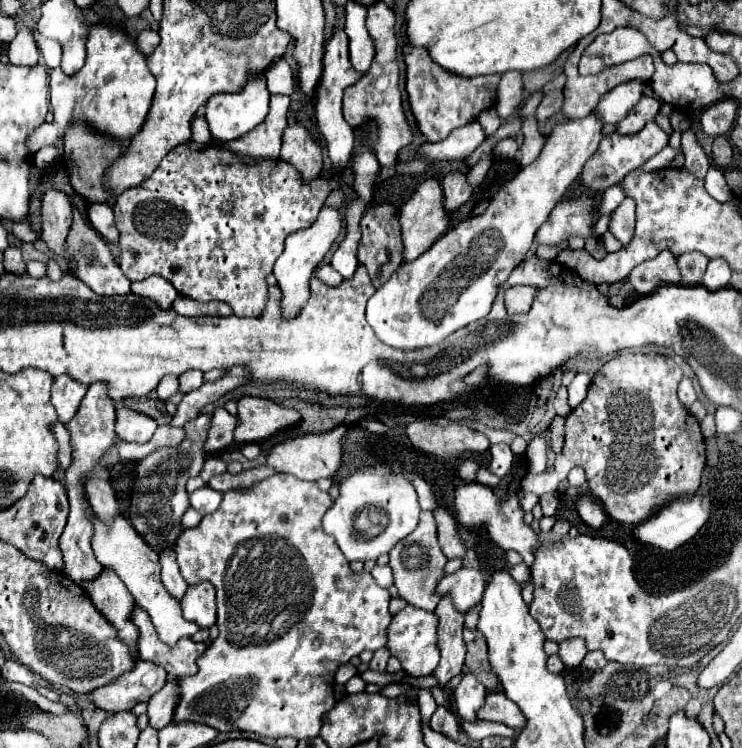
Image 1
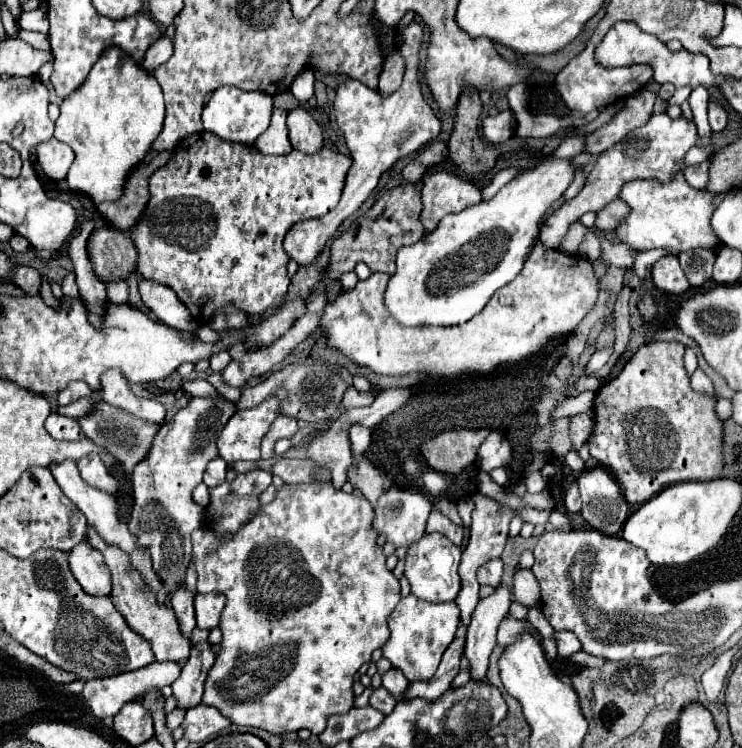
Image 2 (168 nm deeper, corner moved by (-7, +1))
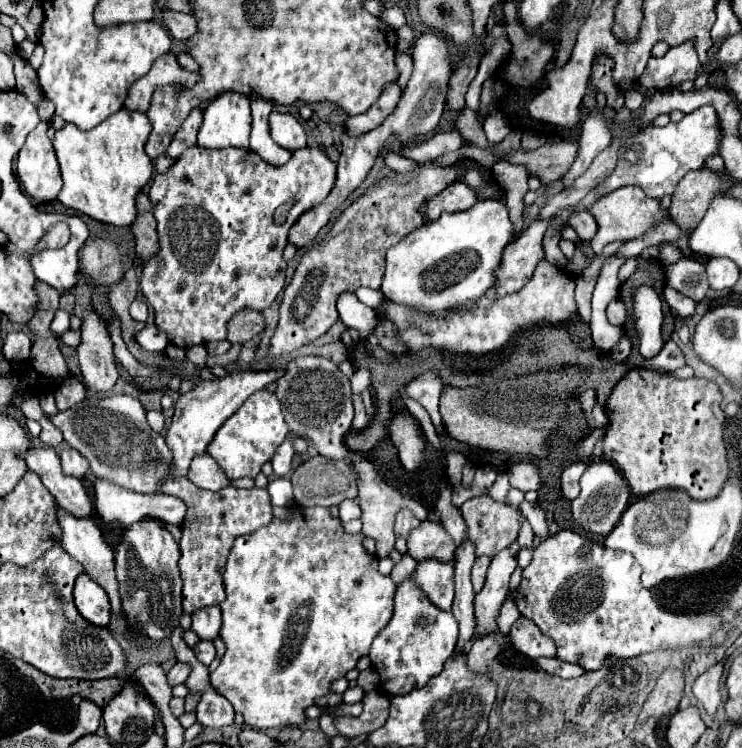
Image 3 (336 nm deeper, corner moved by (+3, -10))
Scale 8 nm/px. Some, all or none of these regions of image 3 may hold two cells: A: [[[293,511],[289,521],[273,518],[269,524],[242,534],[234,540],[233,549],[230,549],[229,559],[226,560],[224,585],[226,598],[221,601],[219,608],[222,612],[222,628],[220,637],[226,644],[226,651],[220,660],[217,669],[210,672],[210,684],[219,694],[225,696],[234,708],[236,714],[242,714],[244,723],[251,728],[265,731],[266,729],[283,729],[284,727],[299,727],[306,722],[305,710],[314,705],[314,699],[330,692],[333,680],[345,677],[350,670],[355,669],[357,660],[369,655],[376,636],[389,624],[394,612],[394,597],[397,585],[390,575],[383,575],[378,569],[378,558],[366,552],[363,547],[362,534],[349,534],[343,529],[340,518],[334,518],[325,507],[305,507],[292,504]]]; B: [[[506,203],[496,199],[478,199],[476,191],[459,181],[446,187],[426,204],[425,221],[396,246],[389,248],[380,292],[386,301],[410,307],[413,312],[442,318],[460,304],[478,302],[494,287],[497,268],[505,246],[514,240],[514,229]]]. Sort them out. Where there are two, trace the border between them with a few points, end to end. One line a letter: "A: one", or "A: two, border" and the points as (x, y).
A: one
B: two, border (478, 199), (467, 209), (443, 211), (436, 219), (425, 220)

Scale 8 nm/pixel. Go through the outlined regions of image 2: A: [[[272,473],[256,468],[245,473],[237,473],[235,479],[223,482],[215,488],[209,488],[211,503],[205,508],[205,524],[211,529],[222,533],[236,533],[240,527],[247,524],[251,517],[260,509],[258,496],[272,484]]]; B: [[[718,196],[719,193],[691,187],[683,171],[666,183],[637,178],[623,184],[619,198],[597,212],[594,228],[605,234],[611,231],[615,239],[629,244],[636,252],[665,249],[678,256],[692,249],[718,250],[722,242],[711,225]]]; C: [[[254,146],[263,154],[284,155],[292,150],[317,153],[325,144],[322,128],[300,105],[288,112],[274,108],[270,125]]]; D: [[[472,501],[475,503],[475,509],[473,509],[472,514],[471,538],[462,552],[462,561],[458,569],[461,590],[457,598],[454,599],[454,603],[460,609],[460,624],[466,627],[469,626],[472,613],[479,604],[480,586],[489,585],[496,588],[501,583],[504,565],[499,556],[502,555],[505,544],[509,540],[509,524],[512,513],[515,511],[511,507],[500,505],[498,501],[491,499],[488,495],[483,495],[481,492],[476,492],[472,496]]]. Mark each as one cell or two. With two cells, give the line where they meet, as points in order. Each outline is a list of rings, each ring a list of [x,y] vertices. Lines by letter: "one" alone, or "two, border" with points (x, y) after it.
A: one
B: two, border (619, 199), (624, 202), (629, 211), (615, 228), (614, 233)
C: two, border (288, 112), (286, 116), (287, 135), (293, 149)
D: two, border (498, 557), (487, 560), (475, 572), (476, 580), (480, 585)

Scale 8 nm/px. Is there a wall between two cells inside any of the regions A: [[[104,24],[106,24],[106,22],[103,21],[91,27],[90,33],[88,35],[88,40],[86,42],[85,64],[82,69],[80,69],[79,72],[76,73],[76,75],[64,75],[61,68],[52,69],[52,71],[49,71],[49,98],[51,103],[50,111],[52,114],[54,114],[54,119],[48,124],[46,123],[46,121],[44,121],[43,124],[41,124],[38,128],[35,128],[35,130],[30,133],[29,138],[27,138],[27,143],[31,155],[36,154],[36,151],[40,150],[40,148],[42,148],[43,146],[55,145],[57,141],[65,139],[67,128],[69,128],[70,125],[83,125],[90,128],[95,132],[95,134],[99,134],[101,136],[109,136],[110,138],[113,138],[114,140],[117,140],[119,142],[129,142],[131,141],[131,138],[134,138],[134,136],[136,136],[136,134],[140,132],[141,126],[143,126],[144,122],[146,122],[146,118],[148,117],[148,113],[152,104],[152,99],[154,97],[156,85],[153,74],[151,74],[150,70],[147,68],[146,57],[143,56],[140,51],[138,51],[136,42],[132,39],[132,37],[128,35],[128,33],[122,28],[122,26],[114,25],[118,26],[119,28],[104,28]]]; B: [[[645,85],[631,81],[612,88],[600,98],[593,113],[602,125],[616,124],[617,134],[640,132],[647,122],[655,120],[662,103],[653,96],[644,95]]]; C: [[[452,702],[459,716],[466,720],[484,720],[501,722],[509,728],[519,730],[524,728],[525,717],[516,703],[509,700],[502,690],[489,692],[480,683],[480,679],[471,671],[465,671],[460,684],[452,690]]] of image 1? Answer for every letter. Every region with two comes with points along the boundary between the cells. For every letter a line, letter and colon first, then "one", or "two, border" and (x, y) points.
A: one
B: two, border (643, 95), (629, 110), (616, 124)
C: two, border (487, 691), (484, 703), (475, 712), (477, 718)

